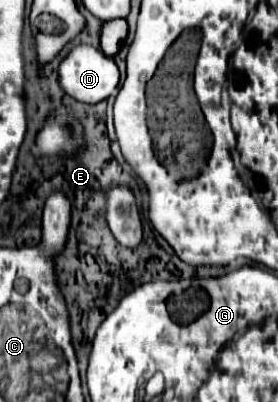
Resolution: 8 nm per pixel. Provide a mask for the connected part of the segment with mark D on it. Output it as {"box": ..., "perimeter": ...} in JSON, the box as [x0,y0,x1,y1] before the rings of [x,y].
{"box":[57,45,119,105],"perimeter":[[[91,45],[73,47],[59,63],[57,73],[59,73],[59,87],[63,89],[63,93],[87,105],[95,105],[109,99],[119,87],[119,69],[115,61],[105,53],[101,53],[101,49],[95,49]]]}

